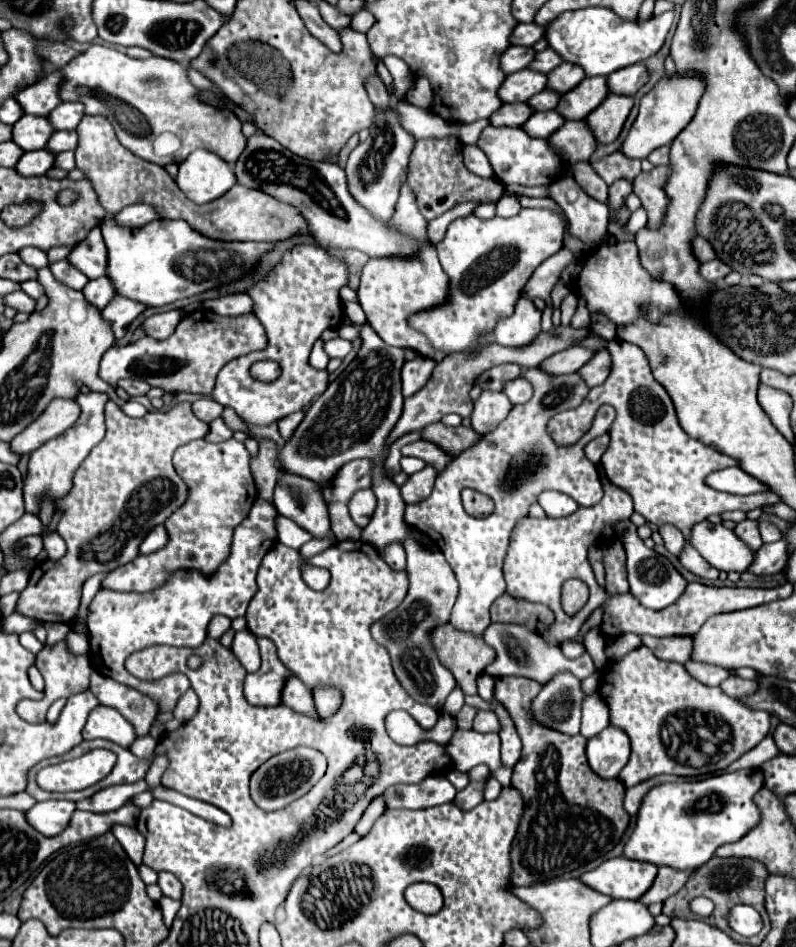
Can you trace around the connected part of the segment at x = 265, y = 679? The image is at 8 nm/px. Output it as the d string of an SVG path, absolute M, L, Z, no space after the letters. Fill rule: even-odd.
M257 638L261 655L261 668L245 676L245 698L253 706L277 706L281 688L289 670L277 658L277 648L269 638Z

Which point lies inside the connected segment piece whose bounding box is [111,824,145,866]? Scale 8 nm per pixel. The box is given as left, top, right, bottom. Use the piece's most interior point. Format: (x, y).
(129, 837)

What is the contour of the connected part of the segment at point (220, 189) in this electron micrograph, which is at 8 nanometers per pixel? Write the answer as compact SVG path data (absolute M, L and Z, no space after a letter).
M201 148L179 164L175 182L191 202L207 204L235 184L235 174L225 160Z

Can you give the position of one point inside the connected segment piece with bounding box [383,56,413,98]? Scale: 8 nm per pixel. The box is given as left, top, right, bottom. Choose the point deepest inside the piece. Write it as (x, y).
(402, 78)

